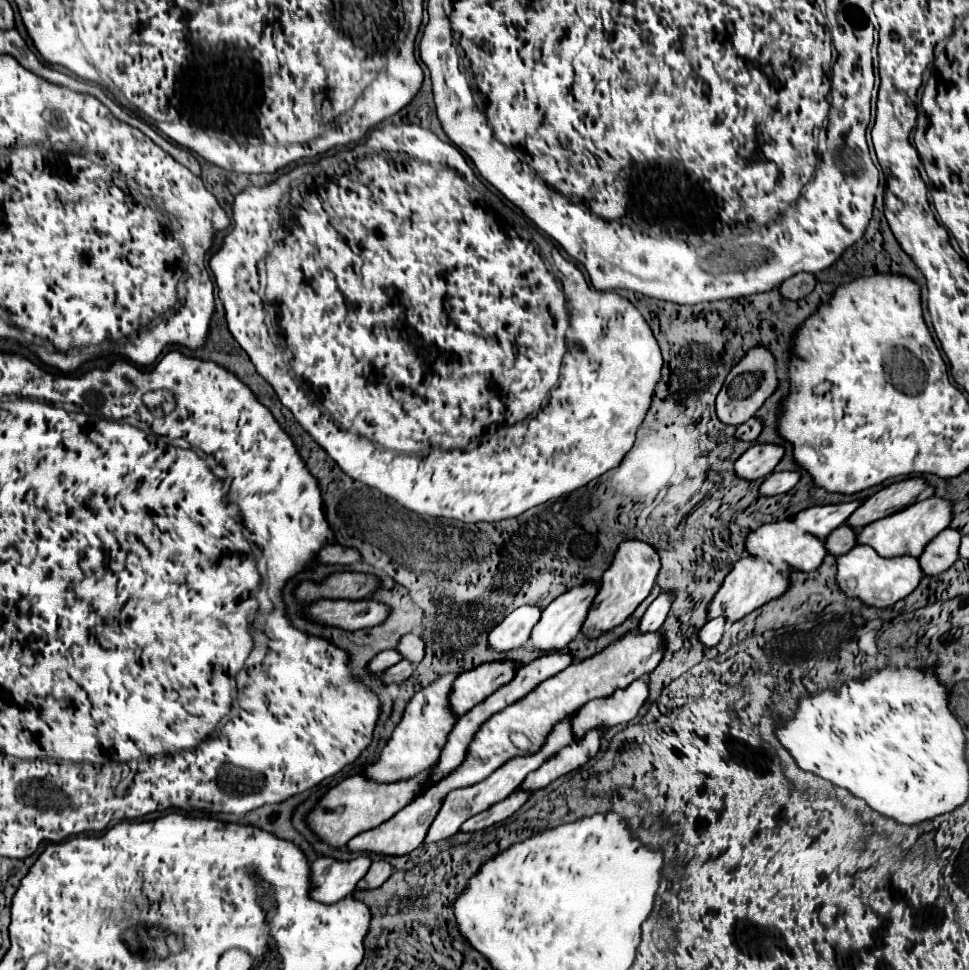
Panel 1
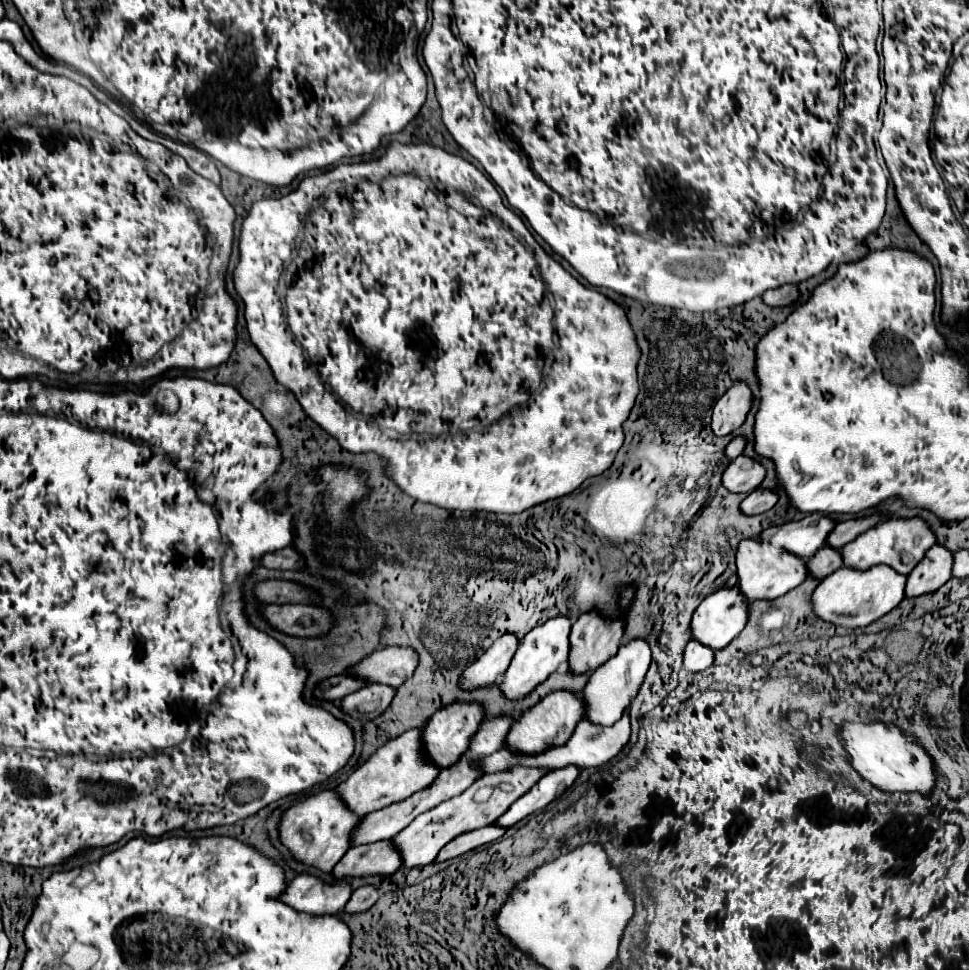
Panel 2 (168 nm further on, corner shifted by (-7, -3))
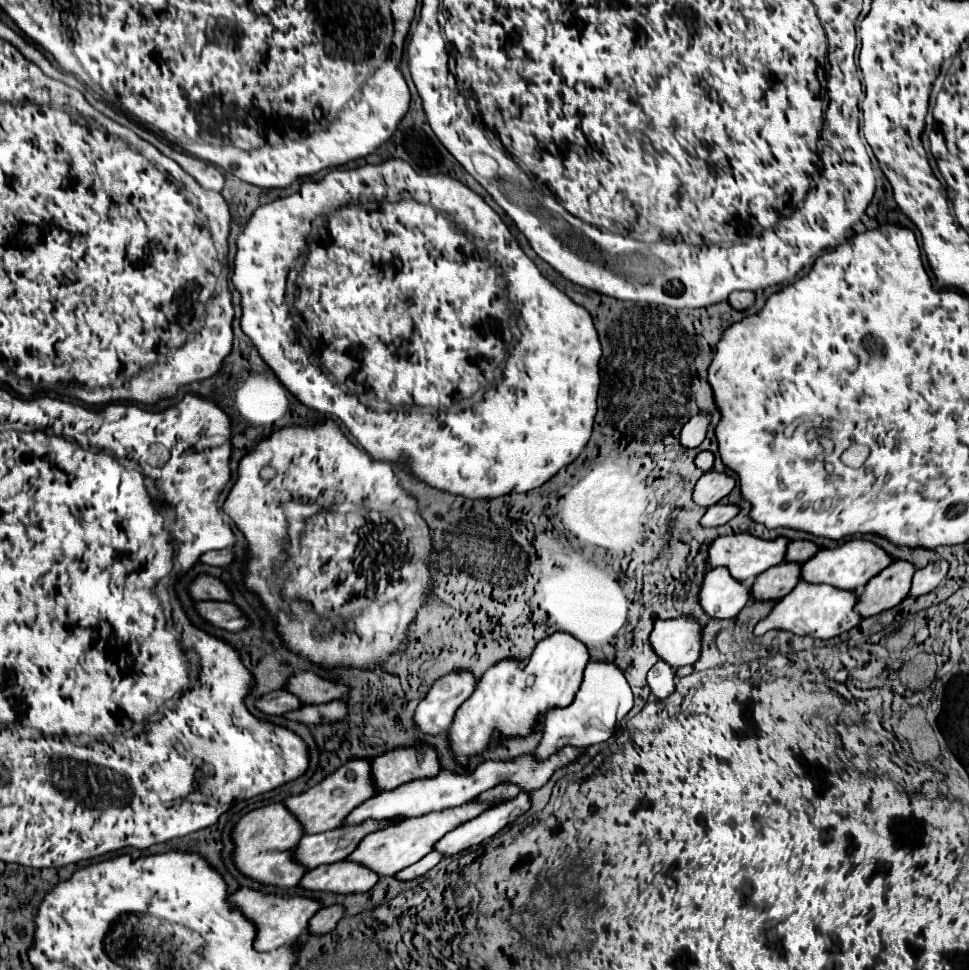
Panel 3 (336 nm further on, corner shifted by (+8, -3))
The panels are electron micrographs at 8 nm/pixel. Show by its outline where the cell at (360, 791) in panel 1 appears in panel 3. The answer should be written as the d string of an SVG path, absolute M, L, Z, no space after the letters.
M272 803L246 813L234 827L232 837L236 843L236 853L234 853L236 867L244 875L264 885L272 885L272 887L298 885L304 873L308 871L294 857L296 845L304 837L304 827L300 827L300 821L290 811L286 811L286 805L282 803Z

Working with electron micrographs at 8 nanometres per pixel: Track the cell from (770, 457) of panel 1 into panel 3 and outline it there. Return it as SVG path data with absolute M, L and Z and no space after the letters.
M714 469L702 473L702 477L696 483L694 489L694 501L700 507L712 507L716 505L722 497L726 497L736 485L736 479L728 473L718 473Z

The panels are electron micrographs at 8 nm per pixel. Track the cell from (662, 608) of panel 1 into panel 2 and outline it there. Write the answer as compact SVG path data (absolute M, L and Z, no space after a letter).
M635 639L629 645L621 645L617 655L613 655L603 667L595 669L589 675L589 681L581 693L581 699L585 705L583 719L587 723L599 725L599 727L615 725L623 717L623 713L631 707L633 699L639 695L645 673L649 669L649 663L651 663L651 649L643 639Z

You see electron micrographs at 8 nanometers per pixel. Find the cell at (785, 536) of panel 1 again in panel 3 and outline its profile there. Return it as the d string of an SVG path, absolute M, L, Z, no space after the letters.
M716 567L706 573L700 591L700 603L708 615L732 619L744 609L748 601L752 601L748 587L744 583L736 583L736 579L728 575L726 567Z

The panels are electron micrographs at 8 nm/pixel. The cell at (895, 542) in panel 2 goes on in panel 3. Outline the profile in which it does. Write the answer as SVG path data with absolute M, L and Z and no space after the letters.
M850 539L840 547L820 549L812 559L802 565L802 579L808 583L828 583L838 589L862 591L864 583L868 583L868 579L876 577L888 565L892 565L892 557L880 545L870 539Z

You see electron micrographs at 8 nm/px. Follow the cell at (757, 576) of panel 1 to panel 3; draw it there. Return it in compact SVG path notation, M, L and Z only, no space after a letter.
M680 615L676 619L658 621L652 631L652 647L660 659L672 667L692 665L700 657L704 629L692 615Z

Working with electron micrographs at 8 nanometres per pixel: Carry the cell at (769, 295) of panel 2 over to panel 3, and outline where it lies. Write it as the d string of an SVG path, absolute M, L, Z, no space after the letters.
M736 291L734 295L728 297L730 305L736 307L738 311L744 311L756 303L756 293L754 291Z

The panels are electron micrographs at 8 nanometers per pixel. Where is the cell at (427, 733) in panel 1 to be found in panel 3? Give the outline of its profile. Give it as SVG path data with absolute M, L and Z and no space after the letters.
M350 759L346 765L342 765L338 771L330 773L326 779L322 779L312 789L288 797L284 805L288 811L292 811L298 821L304 825L306 833L322 833L334 827L340 827L344 819L366 799L372 799L372 795L378 795L376 783L372 783L372 761L370 759Z

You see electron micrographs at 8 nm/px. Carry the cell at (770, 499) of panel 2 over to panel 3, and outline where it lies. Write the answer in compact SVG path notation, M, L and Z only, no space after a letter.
M716 503L716 505L708 507L708 511L706 511L706 515L702 517L700 523L704 527L718 527L718 525L728 523L732 519L732 515L736 515L736 511L740 511L738 505L732 505L732 503L726 503L726 505Z

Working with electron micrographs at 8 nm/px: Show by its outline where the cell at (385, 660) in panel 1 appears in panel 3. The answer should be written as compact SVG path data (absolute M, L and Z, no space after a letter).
M278 689L278 691L272 691L270 695L264 695L256 707L268 715L286 715L294 709L300 709L302 701L288 689Z

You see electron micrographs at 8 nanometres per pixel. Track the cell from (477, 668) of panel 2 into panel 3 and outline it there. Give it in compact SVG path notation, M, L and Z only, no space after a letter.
M454 671L434 681L428 695L416 709L416 725L424 733L440 733L452 725L458 707L472 695L476 687L476 675L472 671Z

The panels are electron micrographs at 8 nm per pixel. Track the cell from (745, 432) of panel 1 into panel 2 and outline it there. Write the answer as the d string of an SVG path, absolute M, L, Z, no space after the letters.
M735 437L731 439L731 443L725 447L725 457L727 459L735 459L739 453L743 453L745 449L745 439L743 437Z

